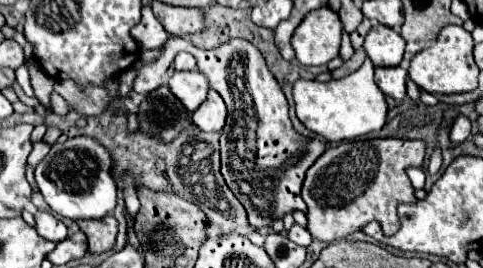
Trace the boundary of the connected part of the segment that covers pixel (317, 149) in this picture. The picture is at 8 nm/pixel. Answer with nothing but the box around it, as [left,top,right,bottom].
[133,38,327,230]

